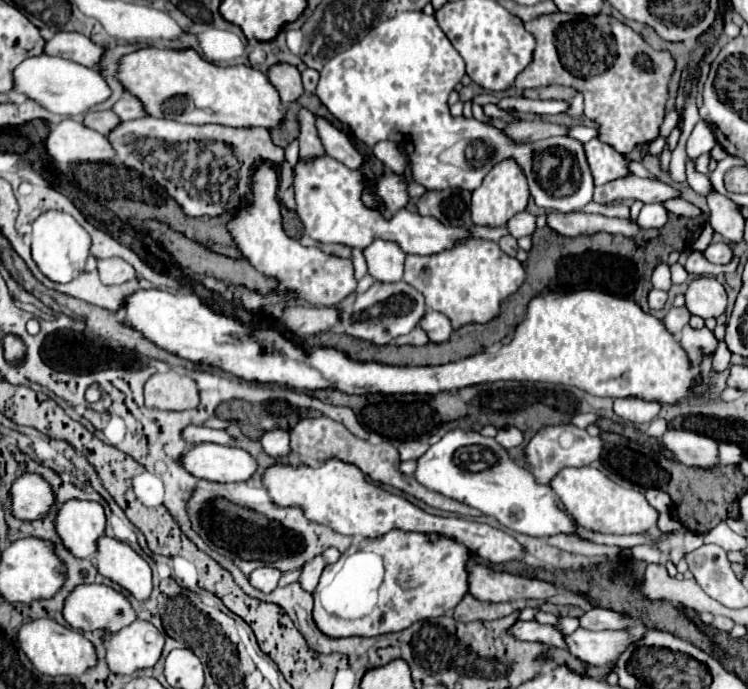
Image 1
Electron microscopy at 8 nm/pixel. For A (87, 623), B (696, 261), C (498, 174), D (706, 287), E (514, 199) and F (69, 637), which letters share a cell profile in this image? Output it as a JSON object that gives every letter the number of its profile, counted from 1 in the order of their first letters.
{"A":1,"B":2,"C":3,"D":4,"E":3,"F":5}

